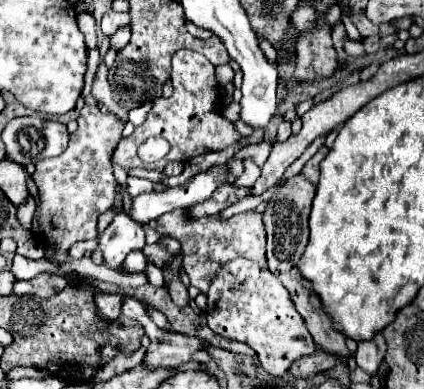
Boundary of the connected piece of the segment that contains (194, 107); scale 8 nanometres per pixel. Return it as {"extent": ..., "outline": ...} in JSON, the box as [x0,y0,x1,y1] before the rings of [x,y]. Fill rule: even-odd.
{"extent":[114,51,240,171],"outline":[[[178,51],[172,57],[172,87],[174,93],[170,99],[158,97],[154,99],[154,107],[148,113],[146,121],[134,129],[130,137],[124,137],[118,147],[114,149],[114,161],[122,165],[124,169],[130,167],[140,167],[140,169],[156,169],[162,171],[170,161],[188,161],[192,157],[212,153],[212,151],[222,151],[230,145],[236,145],[240,141],[240,133],[236,131],[234,123],[228,121],[224,115],[216,113],[218,111],[218,83],[214,75],[214,65],[200,53],[196,51]],[[150,135],[162,135],[168,139],[172,145],[170,153],[156,161],[156,163],[142,163],[136,155],[136,149],[140,147],[142,141],[146,141]]]}

